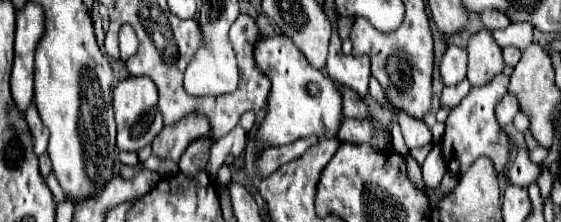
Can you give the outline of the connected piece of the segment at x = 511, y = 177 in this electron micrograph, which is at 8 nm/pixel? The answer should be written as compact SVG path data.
M511 139L511 143L517 153L506 171L506 179L508 183L527 188L538 179L538 165L530 163L527 150L520 148L514 139Z

